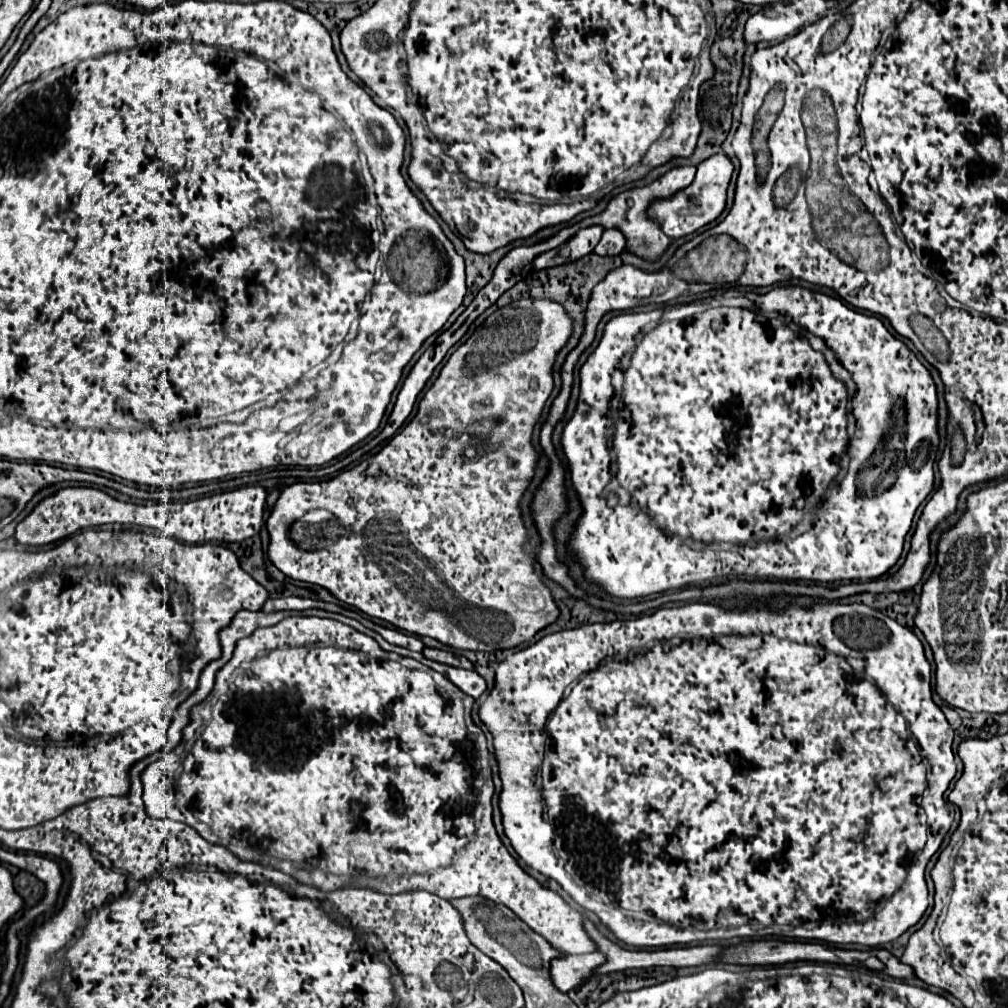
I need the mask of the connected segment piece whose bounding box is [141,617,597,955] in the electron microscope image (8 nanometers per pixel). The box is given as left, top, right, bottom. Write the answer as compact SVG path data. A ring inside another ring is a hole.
M289 617L289 619L281 621L281 625L259 629L253 635L249 635L237 643L233 659L216 675L213 695L207 697L201 705L197 705L193 709L191 723L183 729L185 749L179 747L179 755L187 753L187 757L183 761L183 773L179 777L179 783L175 786L171 783L171 787L169 787L169 783L153 781L153 769L155 769L153 765L149 765L143 771L141 781L143 781L143 789L145 789L143 791L145 809L151 817L167 817L173 821L181 821L185 825L191 825L191 817L195 817L199 823L209 825L209 833L211 833L213 843L227 847L243 861L257 861L259 865L273 865L275 869L281 869L281 871L289 873L291 877L297 877L301 883L319 887L323 891L335 891L335 889L341 889L347 885L357 885L357 887L377 889L379 893L403 893L403 891L423 889L423 891L435 893L443 899L481 895L481 897L487 897L495 903L507 905L535 933L543 935L553 947L561 949L567 955L597 951L595 941L585 933L583 913L573 909L571 905L567 905L559 893L539 885L539 881L533 879L529 873L525 873L521 869L521 865L517 863L517 859L509 855L509 851L505 849L505 845L501 843L501 839L497 835L493 823L492 808L487 807L487 803L477 803L477 811L473 813L475 795L473 795L471 777L461 777L461 775L469 775L467 765L461 763L461 749L463 749L463 743L467 741L467 732L481 732L480 727L475 726L473 721L467 721L472 720L471 712L474 699L465 695L444 675L442 675L442 679L435 679L433 674L434 672L430 668L413 658L391 657L371 637L367 637L367 635L363 635L363 633L359 633L359 631L339 623L339 621L333 621L333 619Z

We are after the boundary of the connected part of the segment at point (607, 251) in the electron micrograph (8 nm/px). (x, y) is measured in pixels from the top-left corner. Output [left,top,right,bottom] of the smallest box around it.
[595,229,625,257]

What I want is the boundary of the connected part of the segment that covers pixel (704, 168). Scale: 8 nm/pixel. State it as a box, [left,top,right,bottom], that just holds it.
[649,151,733,239]

